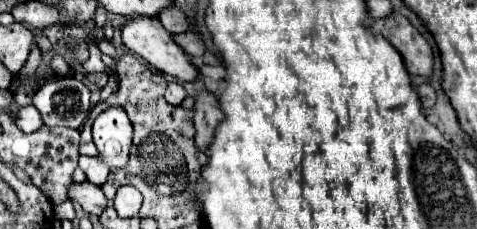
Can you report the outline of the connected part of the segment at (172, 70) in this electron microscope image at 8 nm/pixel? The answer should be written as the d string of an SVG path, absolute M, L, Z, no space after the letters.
M156 17L130 19L122 29L122 41L132 53L140 55L148 65L152 65L154 69L158 69L170 77L176 77L180 81L194 81L198 77L198 67L194 65L192 57L188 53L184 53L184 49L174 41L174 35L168 33Z

